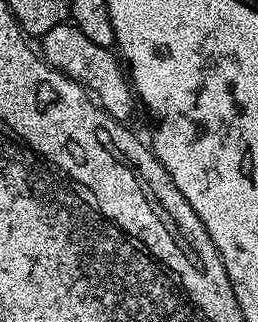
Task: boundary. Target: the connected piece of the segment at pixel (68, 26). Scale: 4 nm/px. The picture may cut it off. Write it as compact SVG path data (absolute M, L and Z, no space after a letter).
M71 22L51 26L51 30L39 37L39 44L40 55L49 65L82 84L86 92L111 118L129 122L133 116L133 108L135 109L135 97L126 69L116 51L95 46L95 42L89 41L83 35L83 30L79 30Z

